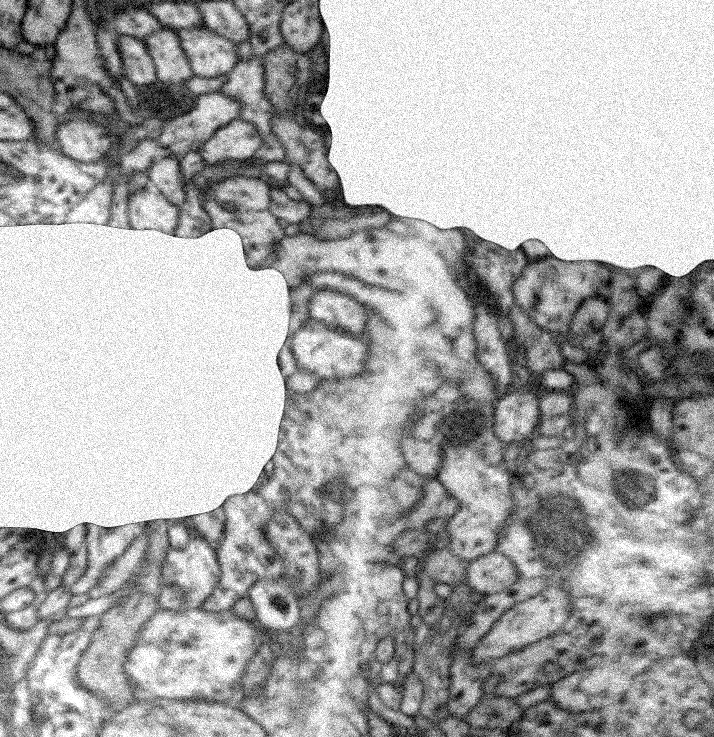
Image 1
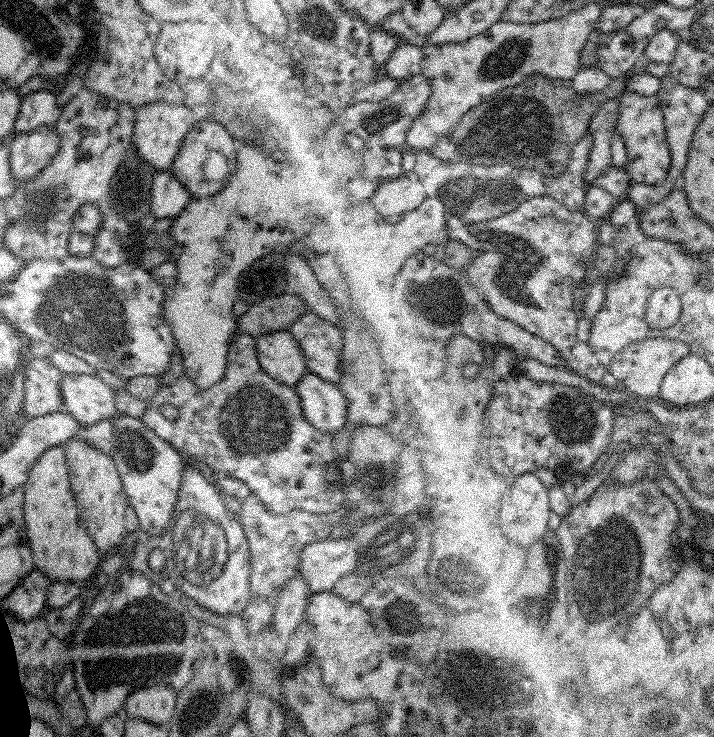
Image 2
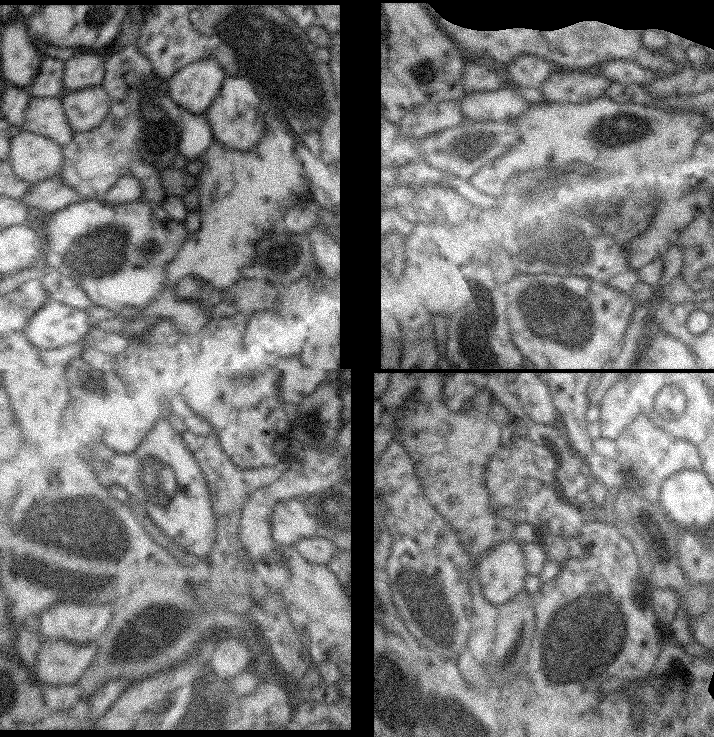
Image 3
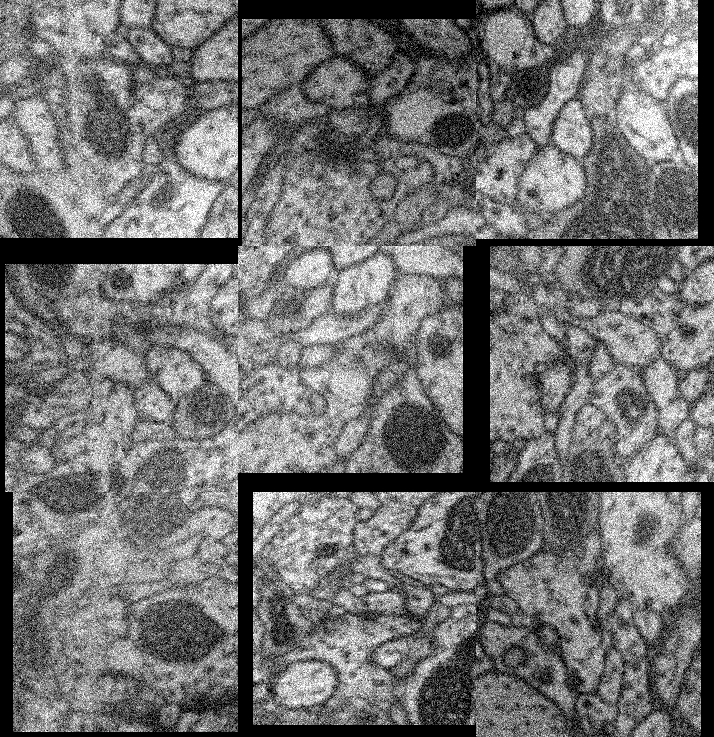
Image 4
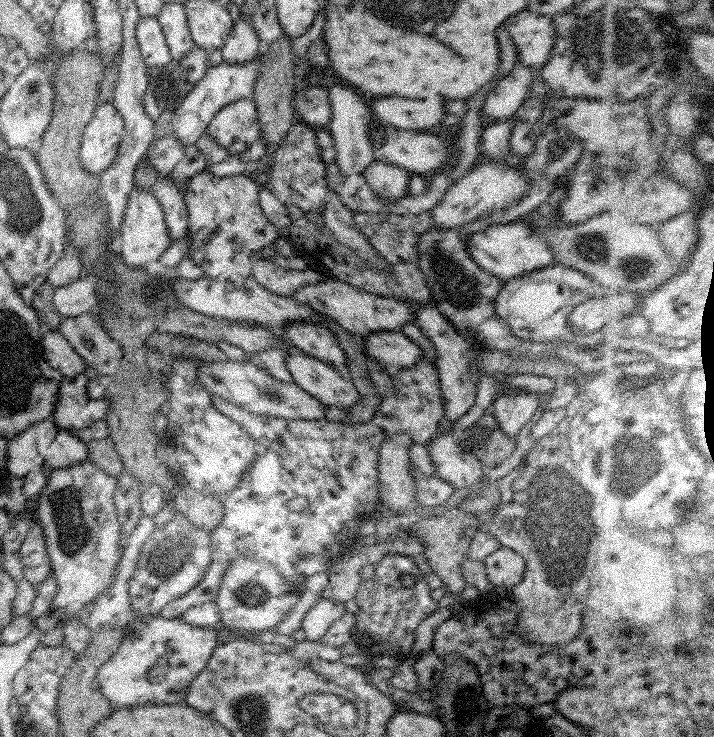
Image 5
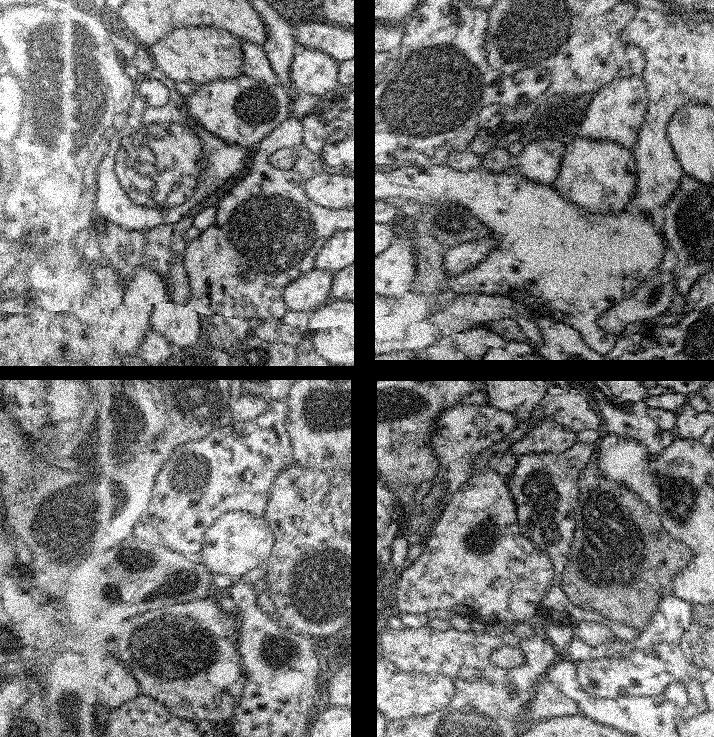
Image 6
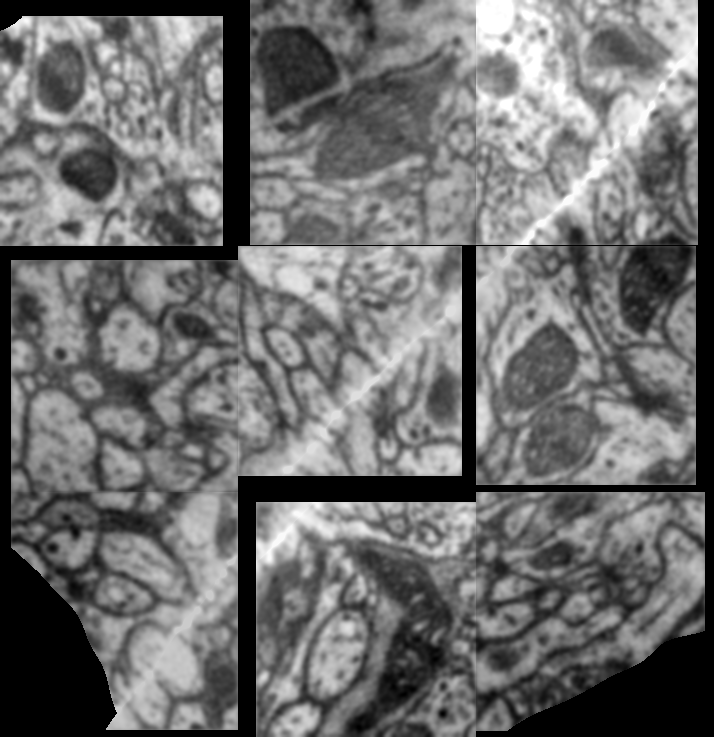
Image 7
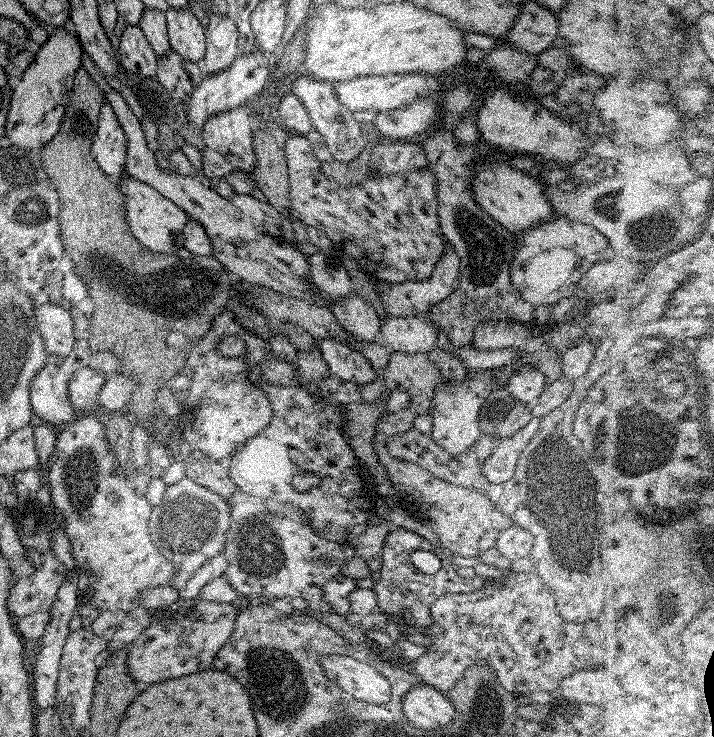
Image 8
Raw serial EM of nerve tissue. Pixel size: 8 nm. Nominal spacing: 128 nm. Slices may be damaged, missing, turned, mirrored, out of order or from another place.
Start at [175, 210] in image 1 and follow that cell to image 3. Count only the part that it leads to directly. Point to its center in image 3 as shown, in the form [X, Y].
[236, 114]

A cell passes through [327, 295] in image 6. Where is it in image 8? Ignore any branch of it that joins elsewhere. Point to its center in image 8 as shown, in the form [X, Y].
[404, 335]

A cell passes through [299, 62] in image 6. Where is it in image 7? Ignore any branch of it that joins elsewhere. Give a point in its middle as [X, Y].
[124, 474]

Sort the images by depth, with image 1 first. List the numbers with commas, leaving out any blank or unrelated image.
1, 5, 8, 7, 4, 3, 2, 6

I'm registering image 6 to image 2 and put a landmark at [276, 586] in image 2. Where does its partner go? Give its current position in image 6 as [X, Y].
[117, 273]

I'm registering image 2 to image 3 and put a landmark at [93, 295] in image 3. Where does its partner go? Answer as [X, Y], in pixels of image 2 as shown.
[108, 361]

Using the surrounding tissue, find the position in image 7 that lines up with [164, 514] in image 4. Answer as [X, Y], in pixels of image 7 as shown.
[387, 123]

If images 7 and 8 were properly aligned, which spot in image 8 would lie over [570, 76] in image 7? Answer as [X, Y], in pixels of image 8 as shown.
[489, 681]

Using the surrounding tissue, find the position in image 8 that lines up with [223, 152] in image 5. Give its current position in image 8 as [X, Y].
[225, 170]

